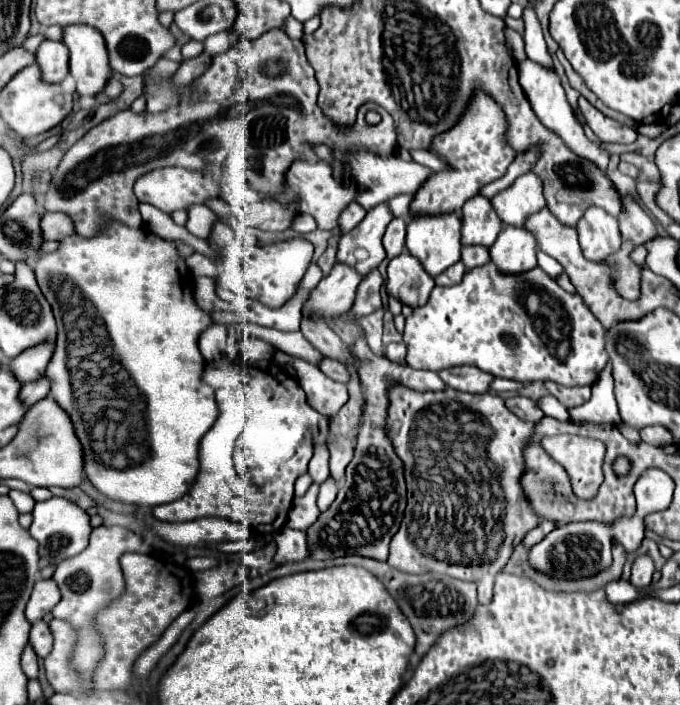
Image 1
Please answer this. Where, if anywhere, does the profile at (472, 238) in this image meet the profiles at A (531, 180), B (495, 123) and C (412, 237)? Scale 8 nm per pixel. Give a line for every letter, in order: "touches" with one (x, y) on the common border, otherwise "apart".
A: touches (495, 212)
B: touches (467, 201)
C: touches (459, 229)

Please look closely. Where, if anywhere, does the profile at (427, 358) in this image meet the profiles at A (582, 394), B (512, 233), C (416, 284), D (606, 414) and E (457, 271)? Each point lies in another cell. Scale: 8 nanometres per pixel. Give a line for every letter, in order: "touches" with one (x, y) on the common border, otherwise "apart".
A: touches (565, 386)
B: touches (510, 274)
C: touches (426, 300)
D: touches (600, 375)
E: touches (454, 284)

